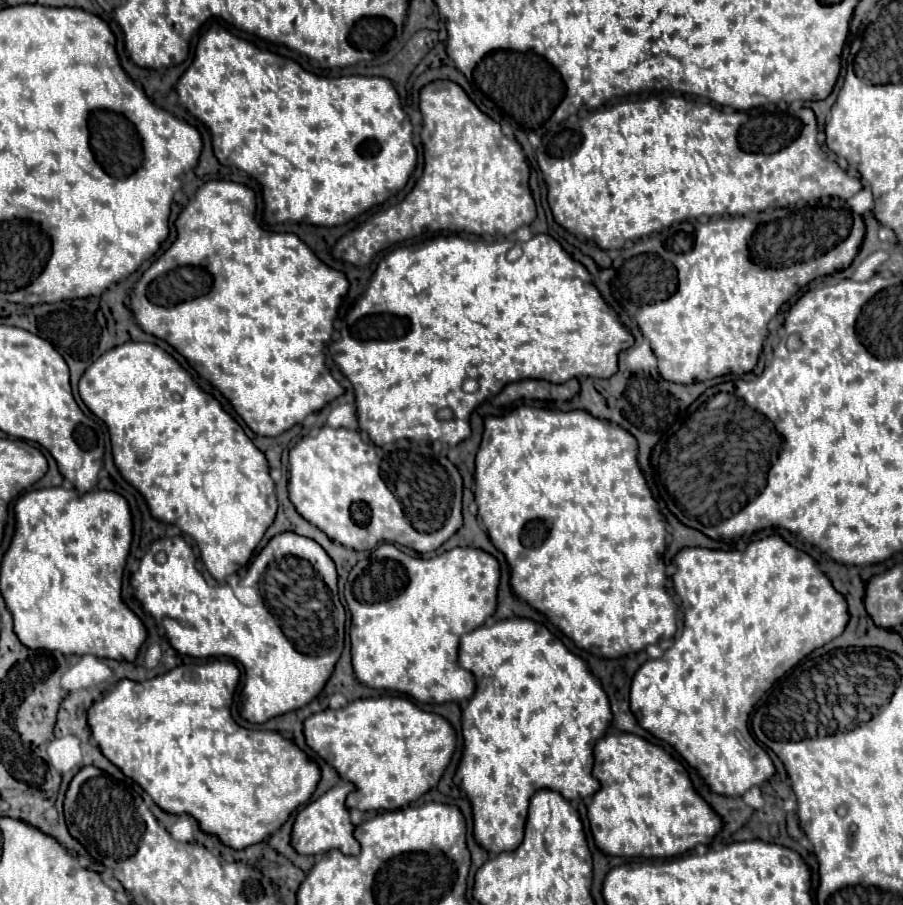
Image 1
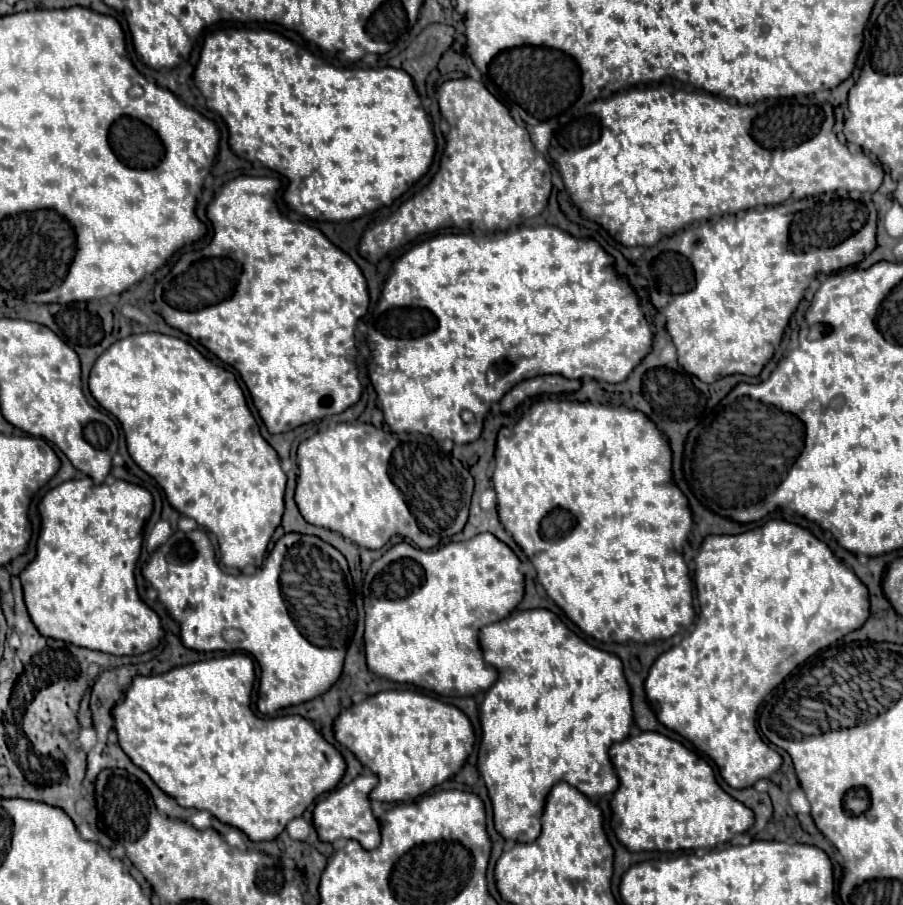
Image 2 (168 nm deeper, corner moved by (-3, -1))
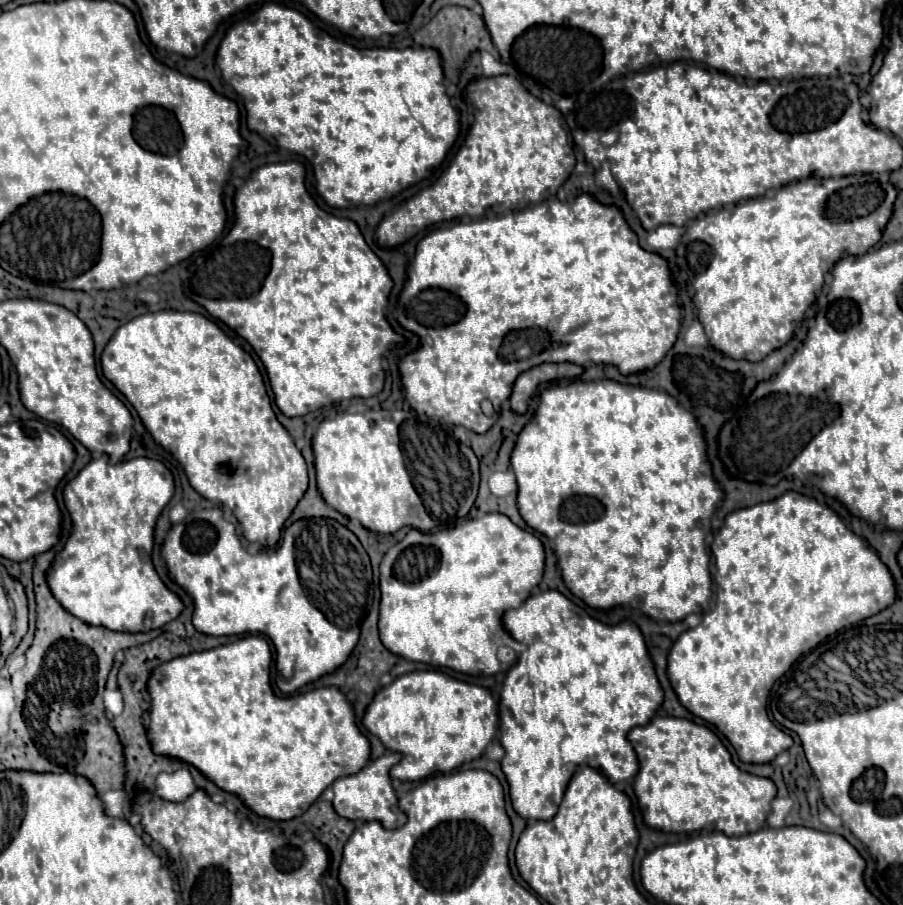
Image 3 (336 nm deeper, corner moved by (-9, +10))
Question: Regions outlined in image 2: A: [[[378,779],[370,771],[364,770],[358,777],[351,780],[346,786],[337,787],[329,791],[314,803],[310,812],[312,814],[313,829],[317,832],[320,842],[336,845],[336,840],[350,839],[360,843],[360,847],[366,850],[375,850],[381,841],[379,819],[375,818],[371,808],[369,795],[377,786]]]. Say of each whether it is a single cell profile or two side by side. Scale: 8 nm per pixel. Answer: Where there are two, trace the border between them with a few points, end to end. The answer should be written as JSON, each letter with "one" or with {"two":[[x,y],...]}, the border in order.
{"A":"one"}

